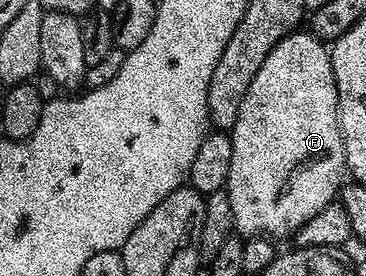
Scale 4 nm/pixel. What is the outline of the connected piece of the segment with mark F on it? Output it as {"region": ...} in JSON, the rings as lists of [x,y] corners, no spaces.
{"region":[[[305,29],[283,37],[283,41],[267,53],[263,69],[255,73],[243,97],[243,105],[239,107],[239,117],[231,129],[231,138],[233,152],[227,194],[231,201],[234,228],[242,236],[292,236],[301,230],[304,223],[311,221],[315,213],[334,202],[342,190],[341,178],[346,178],[347,168],[341,122],[337,120],[337,86],[330,48]]]}

